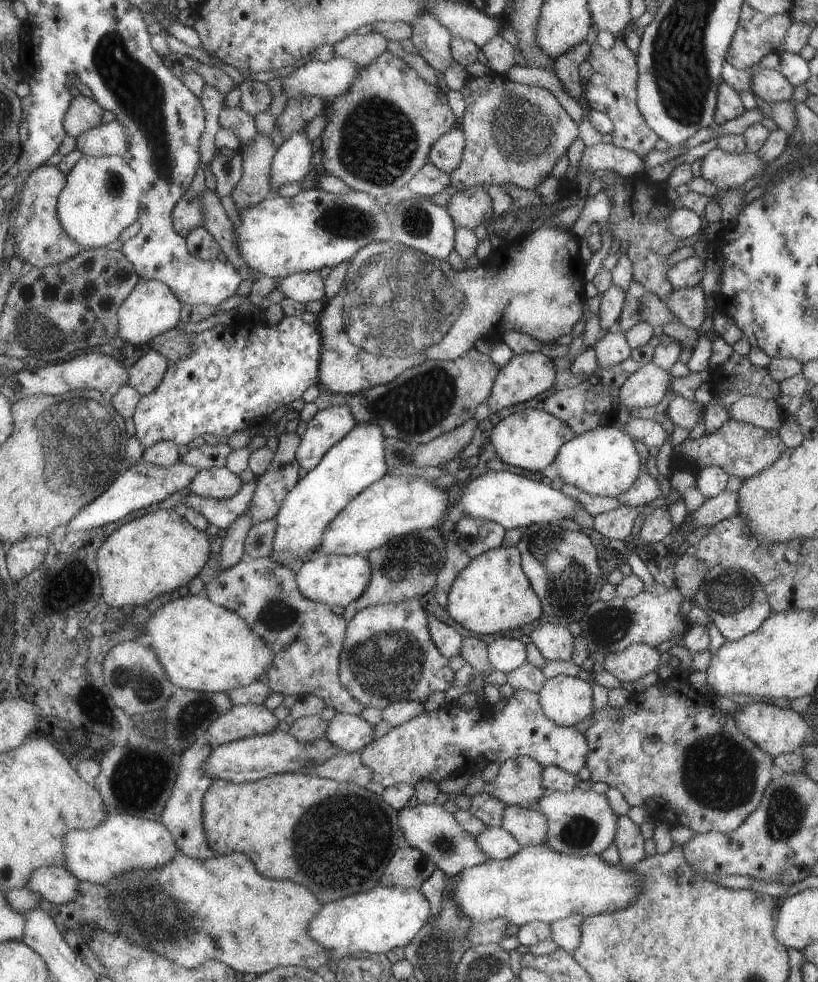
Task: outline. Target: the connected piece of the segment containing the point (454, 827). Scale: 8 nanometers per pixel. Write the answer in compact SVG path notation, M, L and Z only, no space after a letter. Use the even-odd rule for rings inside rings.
M416 804L413 808L405 806L400 810L400 823L404 842L430 856L449 878L457 876L463 868L480 865L489 859L479 848L474 836L471 836L455 814L449 812L442 804Z

